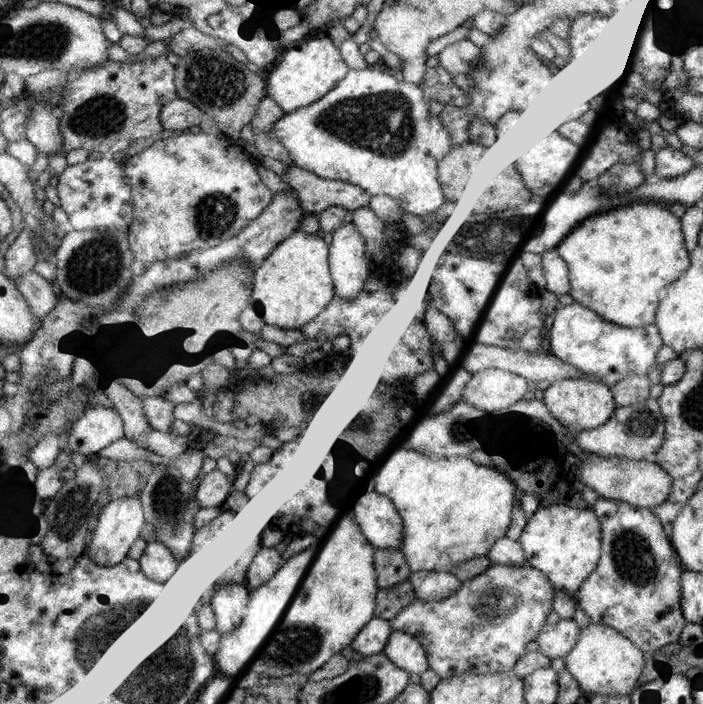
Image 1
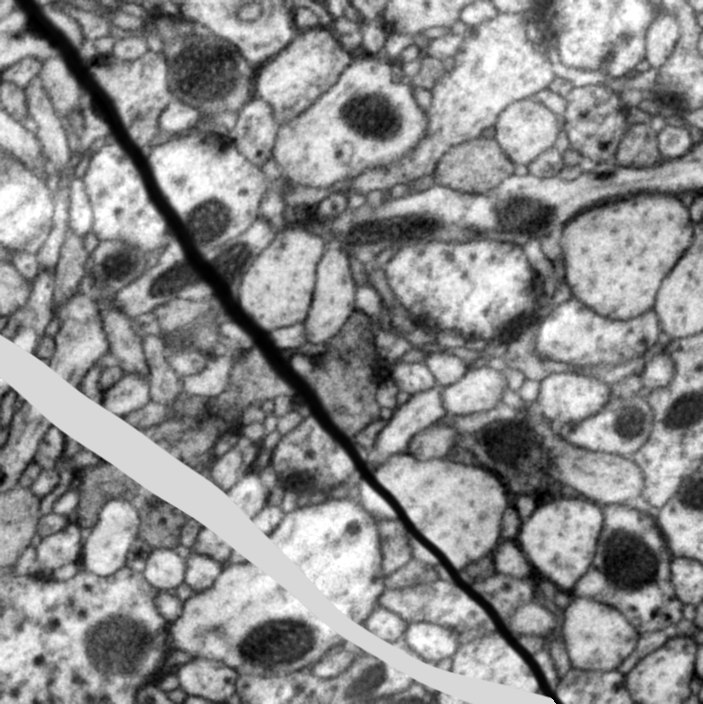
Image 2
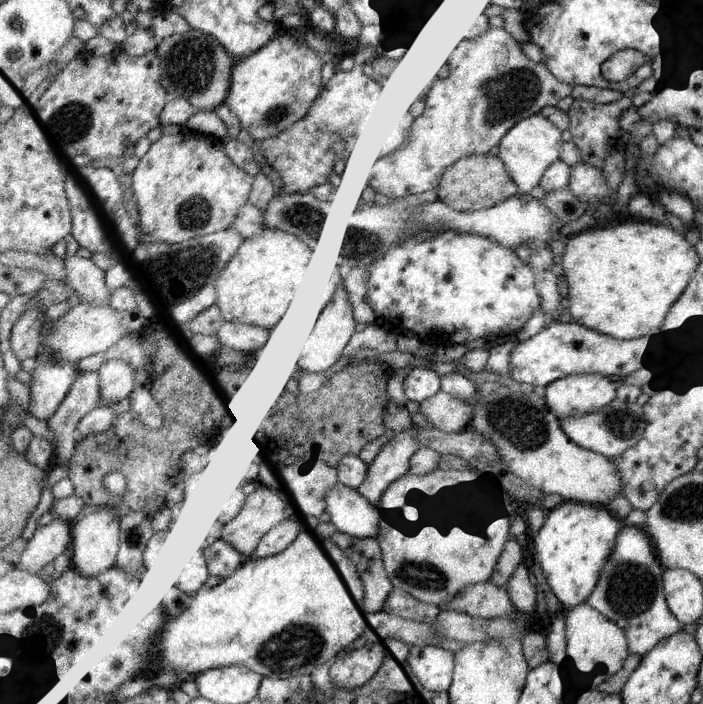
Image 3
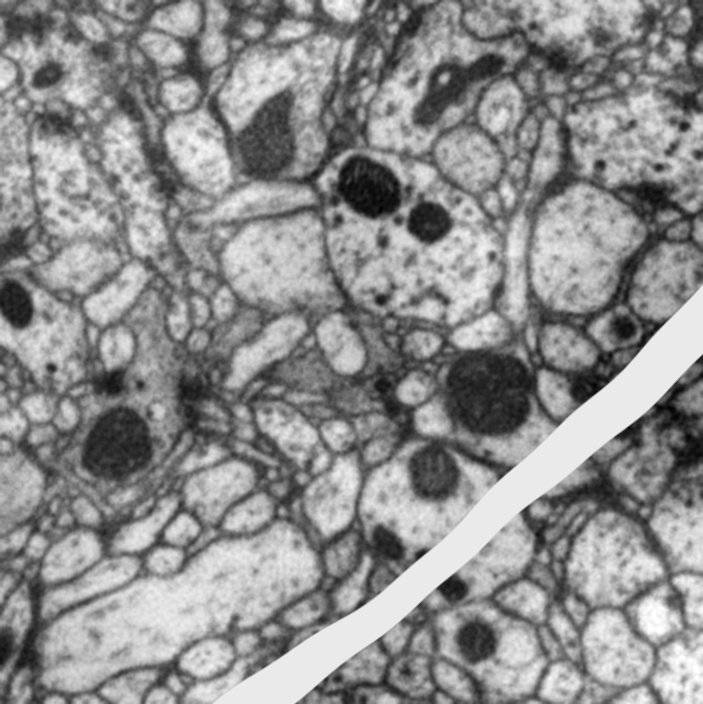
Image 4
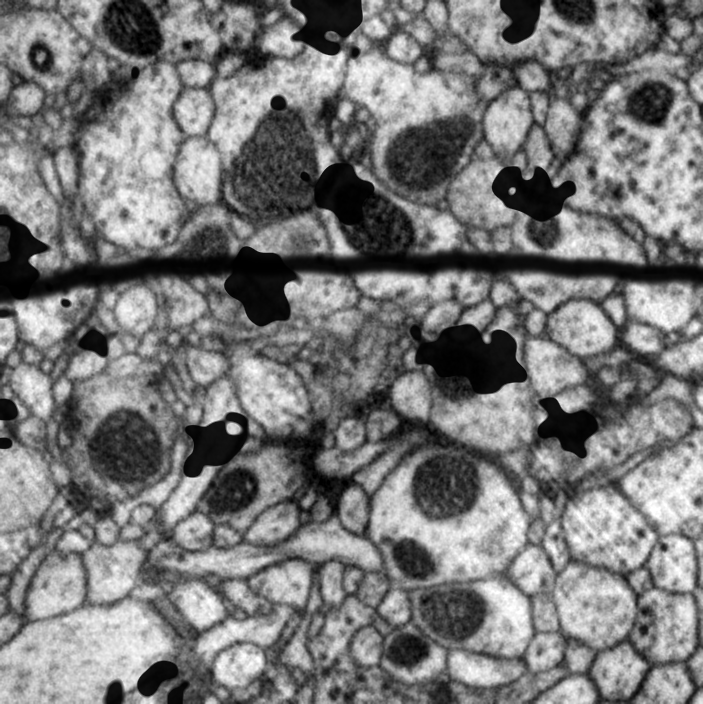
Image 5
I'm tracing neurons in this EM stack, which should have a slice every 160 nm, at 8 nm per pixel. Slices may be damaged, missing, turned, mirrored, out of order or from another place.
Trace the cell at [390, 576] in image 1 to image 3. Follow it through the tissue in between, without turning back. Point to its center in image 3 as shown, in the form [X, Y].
[367, 553]

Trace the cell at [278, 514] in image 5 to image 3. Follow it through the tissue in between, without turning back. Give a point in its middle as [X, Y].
[283, 536]

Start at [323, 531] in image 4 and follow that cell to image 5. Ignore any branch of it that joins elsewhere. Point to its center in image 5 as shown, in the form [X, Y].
[331, 582]

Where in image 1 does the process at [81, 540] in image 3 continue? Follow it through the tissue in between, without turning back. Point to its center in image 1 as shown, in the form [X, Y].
[122, 523]

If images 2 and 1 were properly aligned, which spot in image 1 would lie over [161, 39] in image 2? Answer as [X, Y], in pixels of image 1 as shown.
[166, 38]

